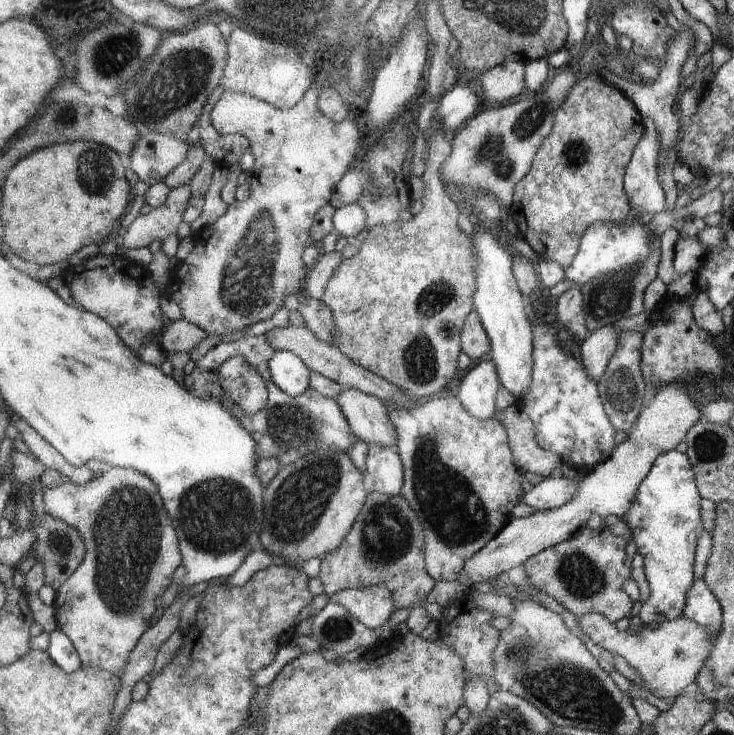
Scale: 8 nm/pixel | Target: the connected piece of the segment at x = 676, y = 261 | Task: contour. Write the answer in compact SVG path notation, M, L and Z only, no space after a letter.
M694 232L687 237L677 236L673 244L672 255L674 278L683 276L691 270L695 271L707 252L709 250L697 242Z

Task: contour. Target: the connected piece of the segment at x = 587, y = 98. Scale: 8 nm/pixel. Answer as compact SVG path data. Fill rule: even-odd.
M597 73L585 76L574 85L563 101L563 106L557 110L553 132L539 148L533 168L515 186L513 204L508 210L518 227L518 238L529 245L538 254L538 258L554 260L566 271L577 256L582 234L595 221L619 224L625 220L625 216L631 215L623 181L627 163L641 134L642 116L622 91L603 82Z

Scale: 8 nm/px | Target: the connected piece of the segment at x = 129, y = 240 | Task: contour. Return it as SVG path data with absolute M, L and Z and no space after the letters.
M191 186L173 188L165 206L149 211L122 231L124 246L131 250L147 249L153 241L161 242L171 234L176 235L191 195Z

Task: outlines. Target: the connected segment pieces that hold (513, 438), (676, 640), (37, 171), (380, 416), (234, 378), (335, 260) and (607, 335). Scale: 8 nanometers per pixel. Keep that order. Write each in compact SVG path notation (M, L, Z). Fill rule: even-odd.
M515 402L505 410L497 412L493 418L498 418L499 422L503 422L503 426L507 427L511 452L518 466L527 472L539 474L543 479L559 472L564 463L563 459L555 452L539 446L535 424Z
M583 614L577 618L577 623L592 644L623 657L649 693L664 701L683 693L684 688L695 680L717 638L717 634L707 634L707 630L703 630L699 624L683 616L675 620L660 620L654 626L642 626L638 633L619 632L612 622L599 614Z
M91 140L54 144L36 150L11 170L3 188L1 208L1 218L5 224L5 242L23 260L39 266L56 264L71 258L83 246L101 245L105 238L113 238L113 228L117 226L117 222L131 203L131 186L118 152Z
M349 388L337 396L337 402L355 432L368 446L397 446L399 434L388 407L379 398Z
M243 356L230 358L220 368L221 388L229 394L234 411L257 414L269 402L269 389L263 375Z
M338 251L331 252L331 254L320 252L320 257L311 267L309 276L307 276L306 295L313 297L315 300L322 300L323 294L325 294L329 282L331 282L331 276L341 266L345 255L345 253L341 254Z
M601 326L597 330L592 330L581 342L579 348L579 356L583 370L586 371L587 378L598 382L599 375L603 372L609 357L615 350L617 338L620 332L617 332L613 326Z

